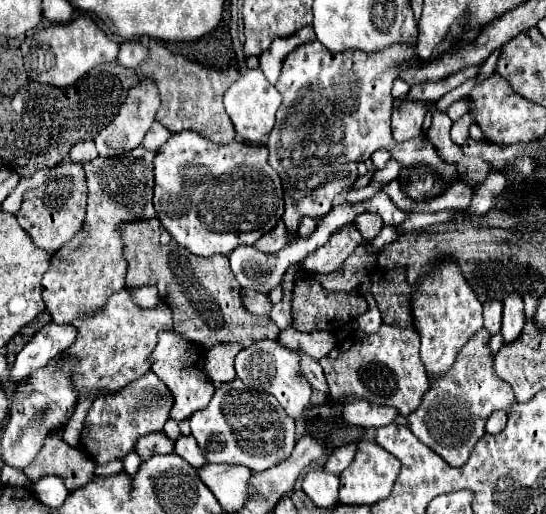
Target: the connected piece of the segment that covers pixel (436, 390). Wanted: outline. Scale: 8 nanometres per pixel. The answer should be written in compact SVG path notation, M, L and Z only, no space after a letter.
M485 329L473 335L459 353L455 367L439 383L431 383L423 405L409 417L409 429L451 467L467 463L471 449L485 435L485 421L493 411L509 411L517 403L509 383L493 371L493 355L489 353L487 339L489 333Z

